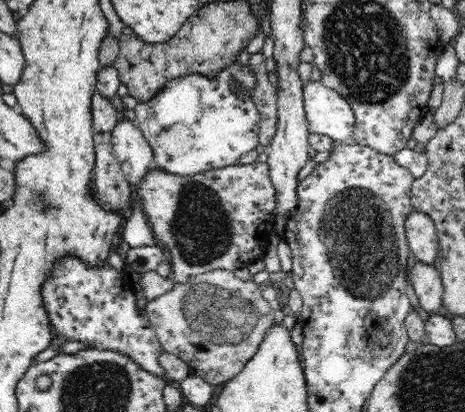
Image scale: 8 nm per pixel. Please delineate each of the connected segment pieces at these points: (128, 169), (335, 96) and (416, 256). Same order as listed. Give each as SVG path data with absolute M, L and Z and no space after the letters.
M123 117L111 130L111 143L130 184L137 182L154 165L153 148L130 118Z
M310 80L303 85L303 109L309 134L325 134L336 142L352 140L356 115L336 90Z
M414 212L405 223L412 261L434 264L441 255L441 245L434 222L428 215Z

